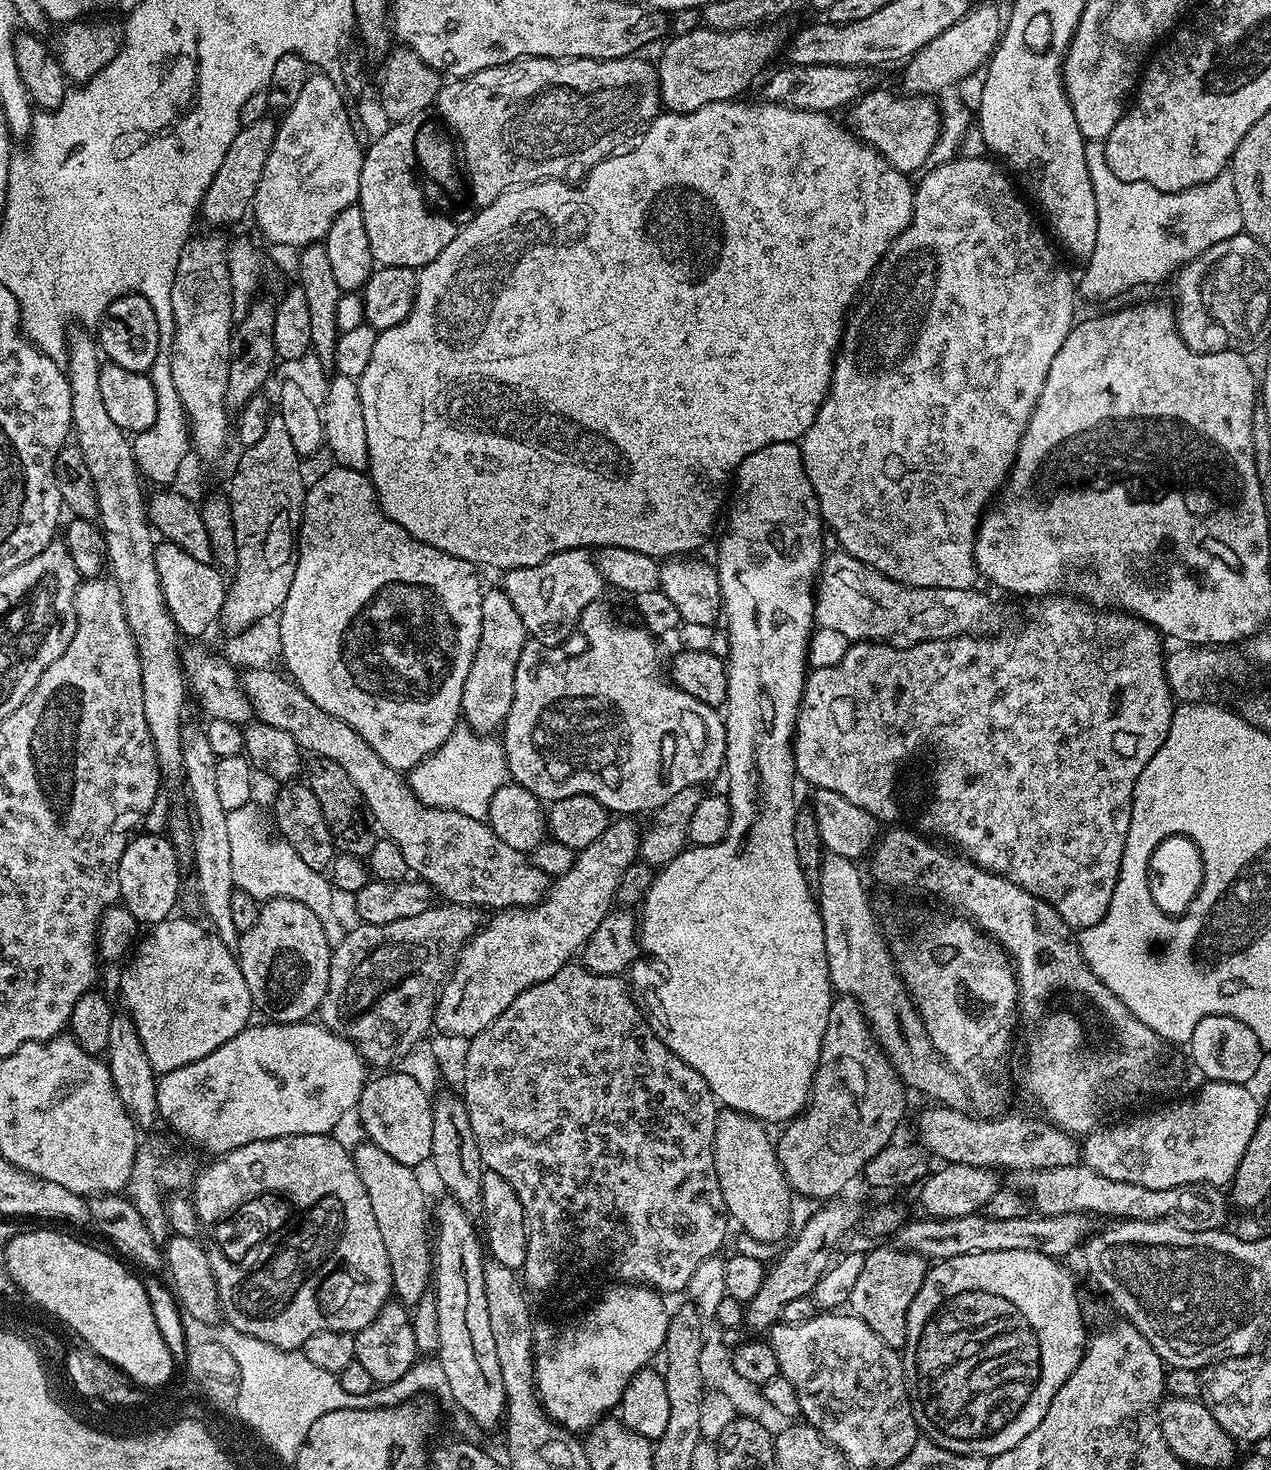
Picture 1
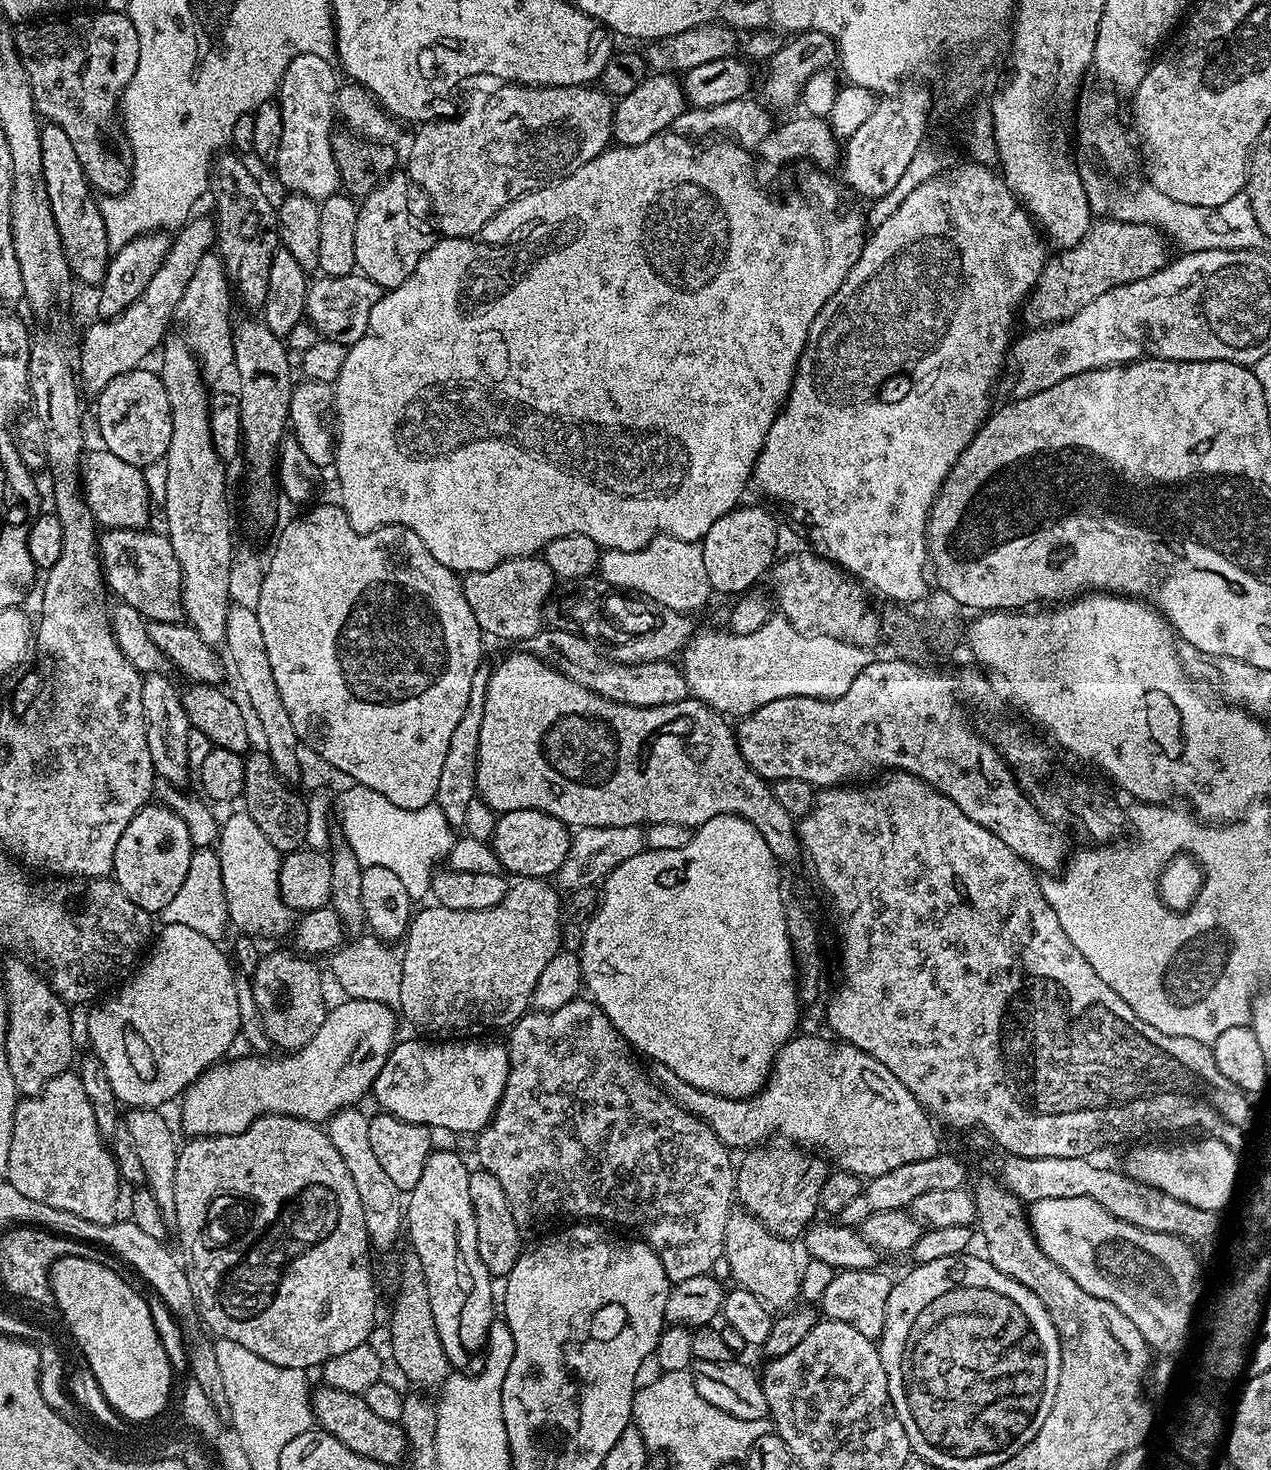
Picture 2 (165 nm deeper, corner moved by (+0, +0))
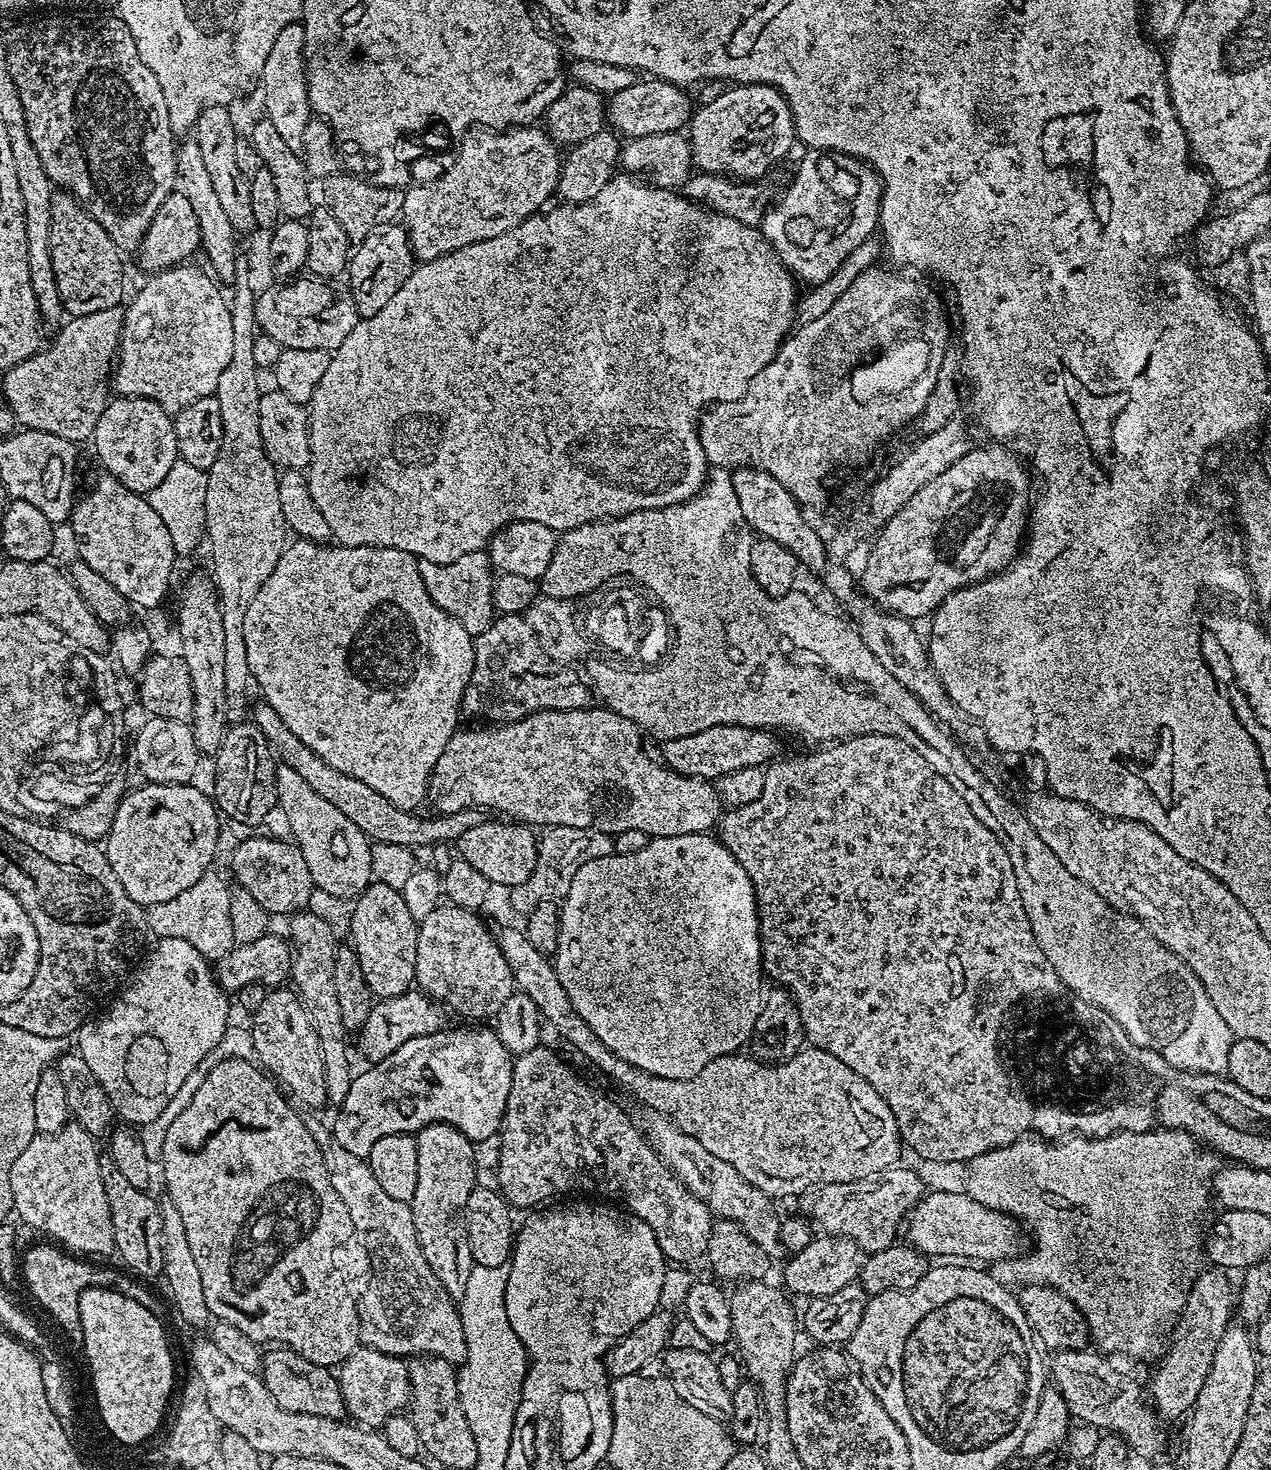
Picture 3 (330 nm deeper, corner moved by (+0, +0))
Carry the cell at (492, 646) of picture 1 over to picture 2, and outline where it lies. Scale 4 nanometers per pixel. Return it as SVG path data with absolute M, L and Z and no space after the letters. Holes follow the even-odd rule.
M481 666L477 668L474 674L474 682L470 686L470 698L466 710L462 714L462 722L458 722L458 726L454 728L454 735L450 738L450 750L446 750L446 762L442 762L442 775L438 778L438 790L434 804L440 808L449 829L463 829L466 822L466 806L472 799L478 796L476 790L476 763L478 762L478 742L479 735L482 734L482 710L486 706L486 690L488 689L488 678L490 672L487 667Z

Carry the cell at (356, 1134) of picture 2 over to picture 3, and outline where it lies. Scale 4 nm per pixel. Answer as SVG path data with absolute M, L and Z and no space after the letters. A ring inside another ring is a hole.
M301 910L291 917L292 936L291 943L294 945L294 963L292 965L291 979L295 982L294 988L301 1000L304 1001L309 1012L312 1013L312 1021L318 1030L318 1038L322 1046L322 1054L326 1062L326 1088L328 1101L331 1105L339 1106L350 1092L350 1082L352 1081L354 1070L350 1068L348 1062L348 1040L346 1029L342 1022L342 1014L338 1006L338 990L334 984L334 964L336 962L336 952L338 942L336 942L336 932L320 916L315 916L312 910Z

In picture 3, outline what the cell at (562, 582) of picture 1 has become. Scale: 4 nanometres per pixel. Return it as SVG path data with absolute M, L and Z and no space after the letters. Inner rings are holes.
M487 551L462 554L462 558L445 564L420 560L420 573L436 605L458 622L462 622L464 629L473 638L480 636L492 625L498 611L493 596L494 565Z

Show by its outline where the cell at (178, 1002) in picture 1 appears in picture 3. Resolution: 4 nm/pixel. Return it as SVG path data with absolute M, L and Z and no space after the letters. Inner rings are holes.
M163 938L157 944L160 945L152 953L147 953L148 961L146 956L123 991L107 1005L108 1013L89 1018L74 1037L78 1053L86 1060L86 1066L94 1070L94 1078L102 1082L119 1119L132 1126L158 1118L181 1089L186 1076L214 1050L214 1046L218 1046L218 1042L222 1042L222 1034L230 1027L229 997L221 988L210 961L182 938Z

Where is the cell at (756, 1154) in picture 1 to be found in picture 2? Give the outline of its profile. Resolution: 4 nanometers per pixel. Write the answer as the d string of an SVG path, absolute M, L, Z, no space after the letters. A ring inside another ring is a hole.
M747 1210L733 1211L726 1222L723 1259L726 1264L728 1260L735 1283L756 1295L769 1310L788 1310L797 1303L800 1268L796 1265L796 1252L788 1244L791 1243L785 1237L775 1236L763 1220Z

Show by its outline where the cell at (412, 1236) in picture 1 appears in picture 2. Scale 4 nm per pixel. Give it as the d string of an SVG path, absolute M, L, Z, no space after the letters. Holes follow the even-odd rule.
M405 1251L404 1269L396 1284L396 1301L392 1304L392 1321L388 1324L388 1336L392 1339L392 1360L400 1372L416 1388L439 1389L450 1375L446 1350L442 1350L442 1338L438 1338L438 1326L434 1326L434 1310L430 1310L430 1290L426 1286L426 1274L415 1252Z

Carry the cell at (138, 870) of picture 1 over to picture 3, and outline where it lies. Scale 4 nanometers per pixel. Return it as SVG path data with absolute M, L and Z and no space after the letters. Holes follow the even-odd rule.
M144 782L134 790L132 799L122 802L118 806L118 814L112 819L112 825L106 837L106 851L110 866L114 866L114 874L118 874L118 882L122 882L122 890L126 890L126 894L130 894L130 898L134 898L134 902L145 906L151 906L158 902L170 902L170 898L178 898L178 894L182 894L182 890L190 890L190 886L194 886L194 882L198 882L198 878L202 878L213 867L212 859L215 858L216 847L220 844L220 820L222 821L222 816L218 811L215 799L209 793L207 796L202 789L195 788L196 786L192 782L186 784Z

